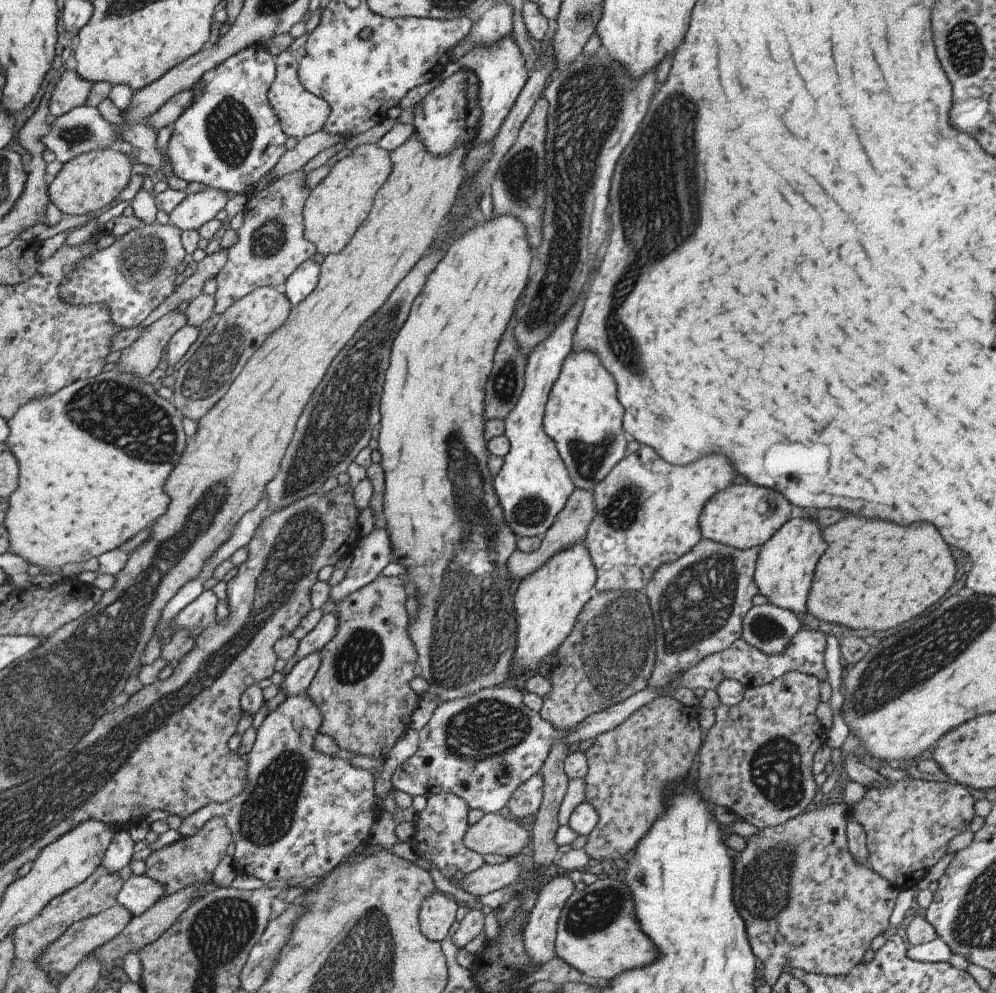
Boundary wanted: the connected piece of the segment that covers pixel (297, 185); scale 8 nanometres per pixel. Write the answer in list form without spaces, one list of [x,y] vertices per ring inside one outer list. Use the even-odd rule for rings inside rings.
[[[298,171],[279,177],[248,199],[244,222],[238,229],[238,242],[225,250],[226,264],[214,278],[217,289],[213,294],[213,312],[216,314],[221,315],[239,298],[253,290],[282,286],[298,266],[317,253],[316,247],[304,234],[303,208],[312,192],[305,186],[305,176]]]

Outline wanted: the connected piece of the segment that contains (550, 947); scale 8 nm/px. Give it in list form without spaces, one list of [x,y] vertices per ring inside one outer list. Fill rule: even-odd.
[[[568,875],[547,878],[539,890],[536,904],[523,930],[525,951],[538,966],[557,956],[554,941],[558,919],[562,907],[575,890]]]

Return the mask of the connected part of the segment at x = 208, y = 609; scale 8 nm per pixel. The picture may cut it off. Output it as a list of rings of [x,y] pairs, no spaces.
[[[213,589],[203,590],[194,602],[187,604],[178,614],[178,626],[191,632],[194,628],[206,628],[215,623],[217,604],[220,598]]]

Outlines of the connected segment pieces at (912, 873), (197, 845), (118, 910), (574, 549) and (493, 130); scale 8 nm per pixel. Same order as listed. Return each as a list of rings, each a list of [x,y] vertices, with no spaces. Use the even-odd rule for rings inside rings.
[[[903,779],[890,781],[879,788],[868,787],[864,798],[849,808],[848,819],[852,818],[865,830],[867,851],[870,854],[868,864],[871,868],[896,889],[905,891],[925,878],[930,868],[947,854],[950,840],[968,828],[968,824],[976,816],[974,802],[968,788],[952,781]]]
[[[224,817],[209,818],[201,829],[193,835],[181,837],[171,845],[160,850],[152,851],[144,860],[146,871],[144,876],[150,877],[163,887],[163,896],[167,897],[187,887],[198,887],[197,892],[204,895],[214,889],[212,872],[218,863],[226,855],[226,848],[232,840],[232,834],[227,827]]]
[[[116,904],[89,919],[72,923],[72,926],[69,926],[62,936],[46,946],[43,953],[37,958],[39,966],[50,974],[68,975],[84,956],[112,940],[127,925],[127,922],[130,922],[131,918],[132,914],[126,907]]]
[[[582,540],[582,541],[575,542],[573,545],[570,545],[569,547],[566,547],[566,548],[563,548],[562,550],[559,550],[556,554],[553,554],[550,557],[549,561],[545,562],[545,565],[539,566],[536,570],[534,570],[534,572],[531,572],[529,575],[526,575],[520,582],[518,582],[517,587],[516,587],[515,596],[513,598],[513,601],[515,602],[515,611],[516,611],[516,618],[517,618],[517,643],[516,643],[516,648],[515,648],[515,658],[513,659],[513,662],[511,663],[512,668],[513,668],[513,664],[514,664],[515,659],[522,658],[522,662],[520,662],[520,664],[522,664],[521,666],[523,666],[524,668],[528,668],[528,669],[534,669],[534,670],[537,669],[538,670],[539,661],[542,660],[542,658],[544,658],[545,656],[551,655],[558,648],[558,646],[560,646],[560,643],[563,640],[566,640],[566,637],[570,634],[570,631],[574,628],[574,623],[576,622],[578,614],[580,614],[582,607],[586,604],[586,602],[588,602],[590,600],[590,597],[594,593],[596,581],[597,581],[596,567],[594,566],[594,563],[592,562],[587,544],[584,542],[584,540]]]
[[[512,32],[502,37],[497,43],[490,43],[485,47],[480,45],[477,48],[474,47],[469,53],[459,58],[457,65],[468,70],[475,70],[479,80],[481,119],[477,126],[477,136],[471,147],[481,145],[483,142],[492,142],[529,77],[522,50]]]

